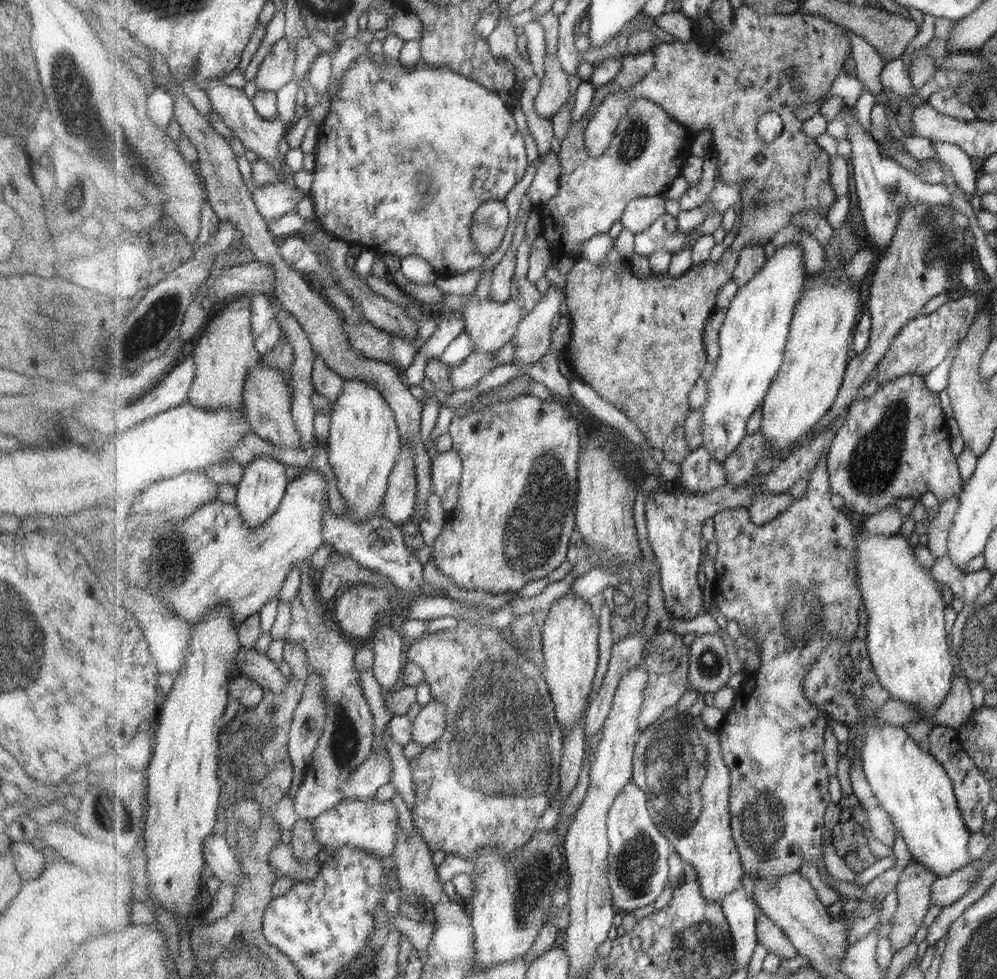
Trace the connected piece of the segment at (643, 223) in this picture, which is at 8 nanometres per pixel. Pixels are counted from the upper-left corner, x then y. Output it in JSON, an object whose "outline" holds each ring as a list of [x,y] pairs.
{"outline":[[[663,194],[632,200],[624,210],[624,215],[621,218],[623,228],[629,229],[634,233],[645,232],[645,230],[653,226],[653,222],[657,218],[665,215],[667,201]]]}

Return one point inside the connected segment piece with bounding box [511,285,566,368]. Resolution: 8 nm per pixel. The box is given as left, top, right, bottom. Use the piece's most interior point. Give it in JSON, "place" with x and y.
{"place":[532,341]}

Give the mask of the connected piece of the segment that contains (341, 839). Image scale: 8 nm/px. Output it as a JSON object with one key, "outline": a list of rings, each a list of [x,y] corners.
{"outline":[[[345,800],[337,808],[325,812],[321,817],[312,819],[315,839],[329,854],[339,853],[340,849],[350,847],[369,852],[379,858],[391,859],[396,851],[398,840],[397,806],[392,801]]]}

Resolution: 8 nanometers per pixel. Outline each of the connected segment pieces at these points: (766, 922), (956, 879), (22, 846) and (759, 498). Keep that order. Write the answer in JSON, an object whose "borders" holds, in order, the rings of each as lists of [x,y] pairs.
{"borders":[[[[765,913],[759,914],[757,918],[757,936],[758,942],[766,946],[769,953],[778,955],[783,961],[800,955],[783,928],[777,926]]],[[[971,864],[963,871],[955,872],[952,876],[939,877],[933,886],[932,904],[933,906],[951,906],[955,904],[957,900],[961,900],[969,889],[971,889],[976,880],[976,876],[979,876],[981,871],[975,865]]],[[[10,842],[10,858],[21,880],[37,878],[44,868],[44,851],[34,850],[32,842]]],[[[760,493],[754,498],[751,506],[747,509],[751,511],[751,520],[757,525],[768,524],[775,520],[779,514],[785,512],[795,498],[791,494],[769,494]]]]}

